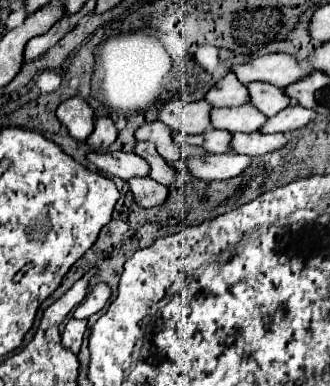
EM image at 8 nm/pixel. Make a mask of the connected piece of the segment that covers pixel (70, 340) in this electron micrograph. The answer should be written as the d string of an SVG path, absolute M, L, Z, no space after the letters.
M70 319L64 333L62 333L62 345L66 349L70 349L74 355L78 355L80 345L82 345L82 337L86 331L86 321L78 321L78 319Z

